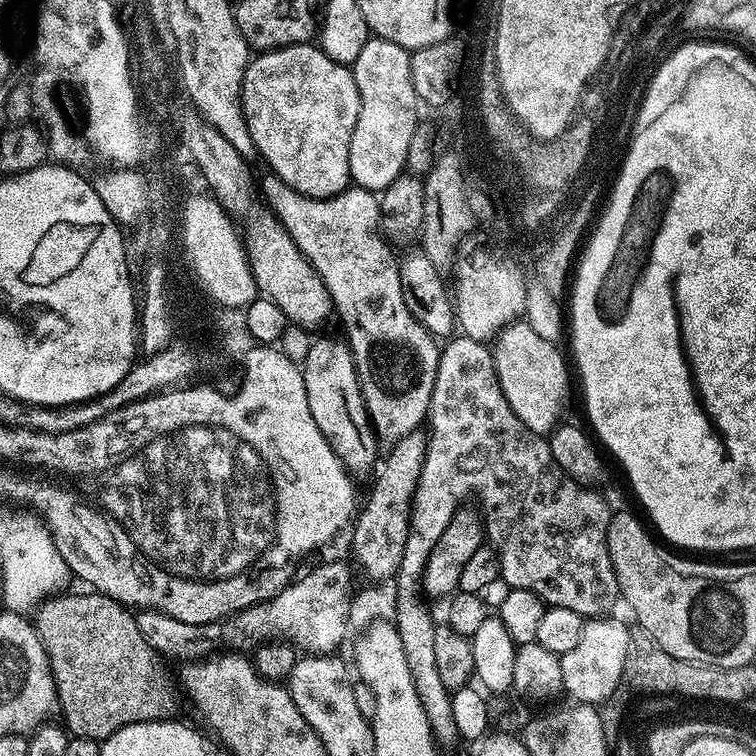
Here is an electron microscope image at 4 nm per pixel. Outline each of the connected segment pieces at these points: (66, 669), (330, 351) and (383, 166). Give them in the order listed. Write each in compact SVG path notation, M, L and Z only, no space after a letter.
M99 590L72 591L49 596L34 612L34 627L42 638L48 664L56 678L58 708L64 711L63 723L67 731L76 738L103 742L122 726L169 719L176 708L178 688L160 653L152 649L146 638L142 638L135 615L125 605Z
M337 336L318 337L302 359L306 402L310 402L310 414L314 414L314 422L318 422L319 435L328 439L340 460L353 469L368 468L376 460L376 432L372 428L366 397L356 378L352 347L347 339Z
M372 36L350 66L360 95L358 122L350 138L348 159L350 180L355 187L379 194L405 171L407 146L418 127L418 101L410 78L411 61L409 49L398 46L398 42Z

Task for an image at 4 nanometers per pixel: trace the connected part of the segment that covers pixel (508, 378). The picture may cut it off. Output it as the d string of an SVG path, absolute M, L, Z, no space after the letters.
M527 322L505 325L494 340L492 357L502 394L510 402L510 410L530 426L530 430L541 434L551 433L561 419L564 399L568 396L568 368L564 356L556 344L529 332Z

